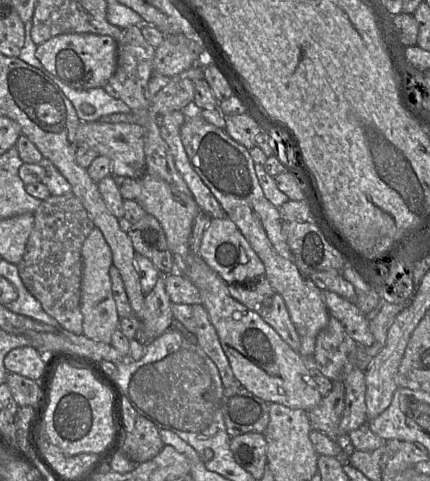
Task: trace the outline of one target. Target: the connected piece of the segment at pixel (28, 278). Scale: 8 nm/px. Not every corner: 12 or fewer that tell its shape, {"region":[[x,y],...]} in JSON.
{"region":[[72,193],[51,195],[17,264],[26,289],[83,334],[83,242],[94,228]]}

